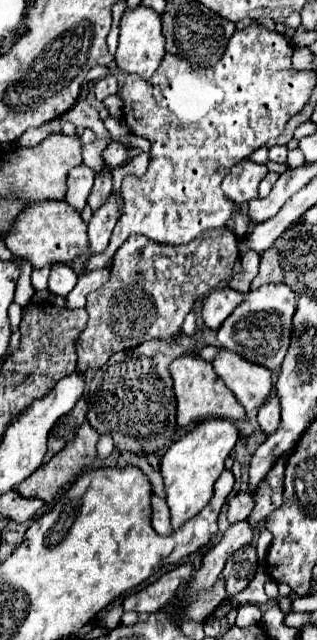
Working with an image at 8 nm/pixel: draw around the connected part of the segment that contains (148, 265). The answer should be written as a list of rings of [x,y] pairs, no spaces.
[[[225,226],[207,232],[207,238],[195,238],[189,244],[181,244],[181,246],[159,244],[159,242],[149,240],[143,234],[131,234],[113,258],[109,282],[87,296],[85,310],[89,312],[89,322],[75,342],[77,374],[85,374],[91,368],[99,368],[115,352],[131,350],[145,340],[153,340],[153,338],[167,340],[175,336],[183,324],[183,318],[191,312],[195,300],[207,296],[225,278],[231,278],[233,266],[237,260],[239,260],[237,236],[231,234],[231,230]]]

